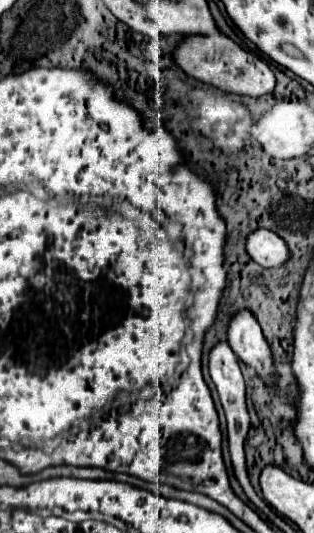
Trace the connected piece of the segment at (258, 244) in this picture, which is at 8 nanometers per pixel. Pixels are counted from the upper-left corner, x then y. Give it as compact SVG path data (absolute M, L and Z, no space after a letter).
M255 230L247 236L249 256L263 268L277 268L291 256L287 244L271 230Z

